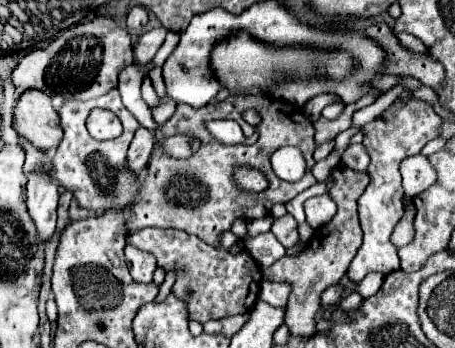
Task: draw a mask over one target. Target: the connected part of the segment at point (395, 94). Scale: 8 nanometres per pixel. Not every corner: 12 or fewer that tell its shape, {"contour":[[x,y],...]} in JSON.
{"contour":[[397,84],[372,105],[356,111],[352,127],[362,128],[385,111],[406,89]]}

